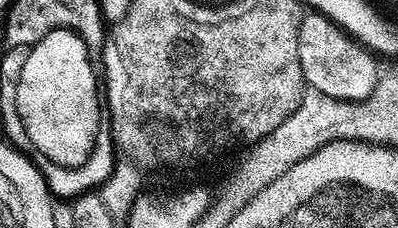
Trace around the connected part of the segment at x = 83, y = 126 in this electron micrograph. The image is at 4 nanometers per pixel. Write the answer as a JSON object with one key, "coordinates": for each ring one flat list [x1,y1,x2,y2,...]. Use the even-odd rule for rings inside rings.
{"coordinates":[[53,31,29,48,22,59,20,81,16,85,16,109,19,110,25,132,35,145,37,154,48,157,56,165,76,167,83,165,93,151,96,141,100,109,97,101,97,87,100,79,93,75,89,63,88,49,74,31]]}

